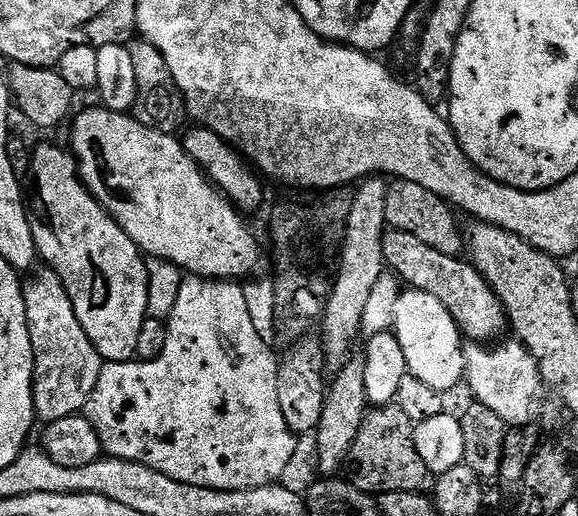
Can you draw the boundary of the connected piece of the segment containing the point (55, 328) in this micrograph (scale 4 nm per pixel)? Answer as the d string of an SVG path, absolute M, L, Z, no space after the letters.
M48 269L39 271L32 276L34 279L30 283L28 280L24 284L24 288L27 329L31 333L31 349L33 350L33 410L36 418L42 424L47 424L84 412L87 401L99 381L103 360L101 354L95 349L95 345L91 345L91 337L83 333L83 325L79 325L79 317L75 317L75 305L71 305L71 297L67 297L67 289L61 278Z

